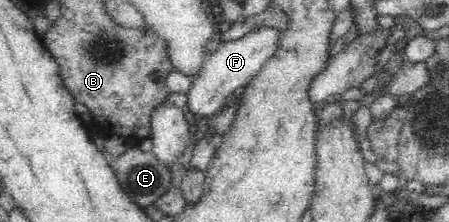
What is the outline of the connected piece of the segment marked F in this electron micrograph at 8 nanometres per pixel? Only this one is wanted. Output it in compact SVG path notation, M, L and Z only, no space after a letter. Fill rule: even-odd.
M258 26L246 32L242 38L235 41L223 42L216 52L210 52L204 62L204 70L192 82L187 92L187 104L194 118L199 118L199 123L216 114L223 106L233 99L233 92L242 84L248 83L260 70L269 58L272 58L278 46L281 32L271 26Z

